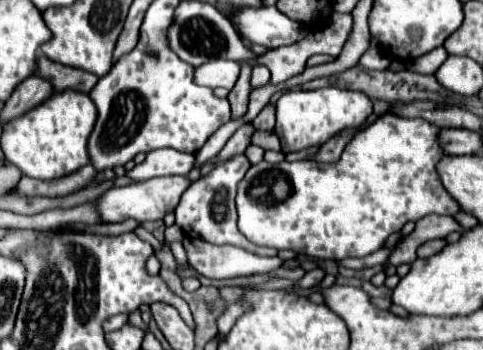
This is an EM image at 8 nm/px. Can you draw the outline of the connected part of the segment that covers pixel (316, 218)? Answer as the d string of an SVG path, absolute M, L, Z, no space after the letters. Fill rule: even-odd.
M389 112L379 116L369 128L357 132L337 162L323 164L303 160L269 164L263 160L251 166L239 184L239 230L259 246L295 250L309 258L343 260L377 252L393 232L399 232L407 222L417 222L427 214L455 216L461 208L449 198L437 174L437 162L445 156L439 146L439 130L439 126L429 126L429 122L421 122L421 118L401 118Z

